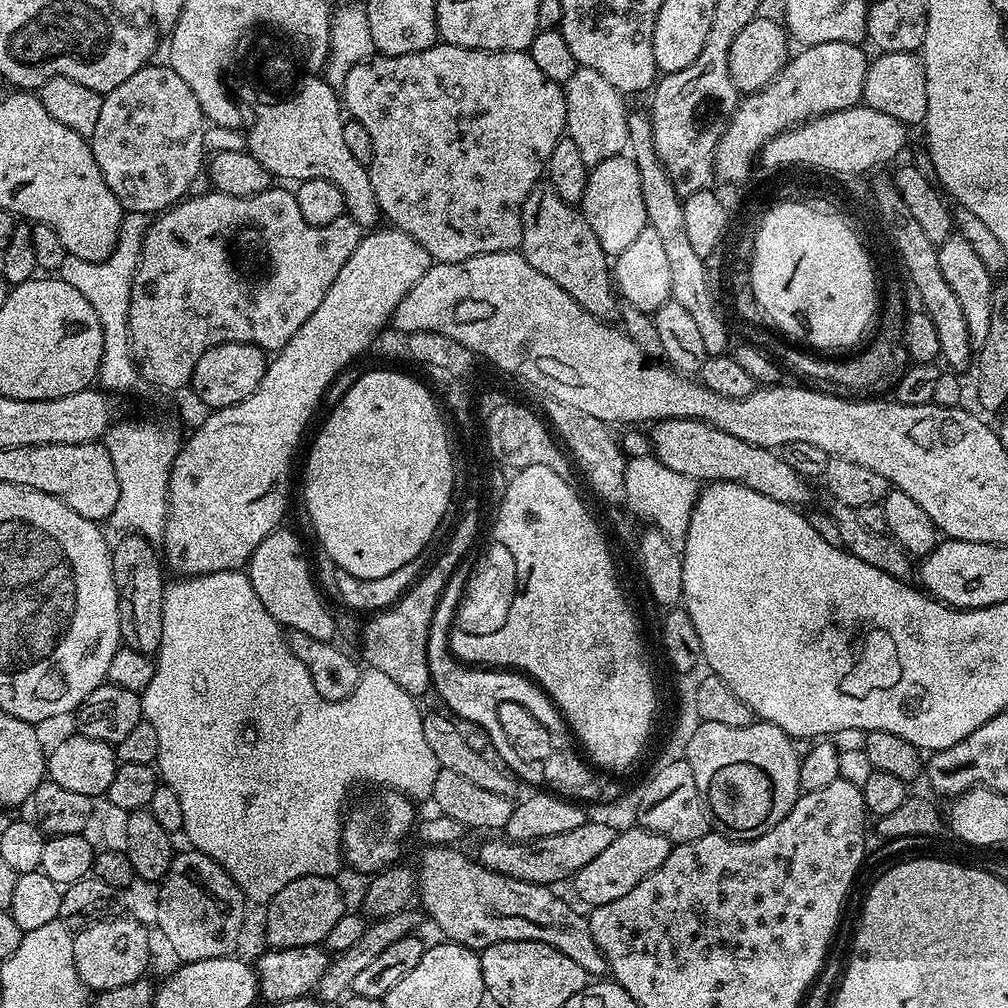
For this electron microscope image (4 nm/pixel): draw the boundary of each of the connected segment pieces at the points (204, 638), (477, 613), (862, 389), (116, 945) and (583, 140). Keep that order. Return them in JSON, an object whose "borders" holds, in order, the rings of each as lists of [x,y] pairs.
{"borders":[[[[243,571],[215,572],[205,576],[189,576],[176,578],[164,589],[164,605],[162,606],[162,642],[160,651],[155,653],[154,678],[150,678],[150,686],[142,694],[144,705],[143,719],[158,730],[158,776],[163,783],[178,794],[178,803],[182,805],[183,835],[195,851],[206,854],[238,882],[245,897],[260,906],[287,886],[294,878],[307,876],[335,877],[336,871],[342,868],[340,850],[340,830],[342,813],[345,811],[344,799],[348,796],[348,788],[355,784],[380,784],[385,789],[401,792],[413,802],[427,801],[434,790],[434,778],[438,778],[441,767],[438,758],[434,758],[434,750],[430,750],[430,742],[426,742],[422,708],[417,701],[398,682],[386,678],[386,674],[365,671],[361,675],[356,691],[345,700],[324,700],[318,690],[314,690],[314,682],[310,678],[310,670],[290,650],[285,629],[258,602],[258,594],[254,594],[254,586],[248,581]]],[[[490,540],[480,550],[478,548],[476,555],[468,558],[468,578],[463,586],[463,596],[456,607],[454,624],[466,634],[483,636],[494,634],[505,625],[517,590],[517,567],[510,550],[495,540]]],[[[892,288],[888,292],[888,297],[883,297],[882,307],[878,312],[878,324],[880,329],[876,332],[876,337],[872,341],[867,341],[868,348],[861,347],[857,356],[852,356],[849,360],[819,360],[819,355],[811,351],[803,350],[799,352],[796,348],[784,348],[780,352],[779,359],[789,364],[796,372],[801,372],[804,376],[813,376],[816,380],[825,380],[833,389],[844,394],[855,394],[864,398],[869,394],[884,394],[897,384],[904,372],[910,366],[906,342],[904,341],[904,318],[906,307],[904,308],[904,296],[898,289]]],[[[128,914],[116,916],[113,920],[100,920],[89,928],[73,935],[74,966],[85,989],[99,994],[106,990],[118,990],[118,986],[130,986],[149,971],[149,943],[147,927]]],[[[577,67],[574,75],[563,85],[566,98],[566,129],[567,139],[578,146],[582,153],[582,162],[586,162],[589,170],[598,162],[606,162],[606,158],[621,155],[628,147],[628,131],[626,122],[630,111],[629,105],[624,105],[625,97],[598,70]]]]}

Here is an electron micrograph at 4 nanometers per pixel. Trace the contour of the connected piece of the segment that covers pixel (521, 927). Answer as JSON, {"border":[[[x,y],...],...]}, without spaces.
{"border":[[[445,846],[445,847],[425,847],[423,849],[424,857],[421,858],[420,864],[418,863],[418,904],[420,900],[419,907],[422,909],[423,915],[428,916],[433,920],[434,923],[440,927],[440,932],[445,941],[461,944],[467,948],[473,950],[483,950],[494,946],[498,942],[510,942],[511,940],[533,940],[534,942],[546,942],[550,946],[554,946],[554,950],[562,950],[562,954],[566,954],[566,958],[574,958],[574,962],[578,962],[578,966],[582,966],[582,970],[588,972],[589,977],[600,978],[608,972],[608,964],[604,961],[604,955],[602,950],[598,950],[598,946],[594,942],[594,934],[590,934],[590,926],[588,925],[588,917],[579,907],[571,908],[562,897],[556,893],[551,887],[542,884],[531,884],[525,880],[519,880],[518,878],[510,878],[509,876],[503,876],[498,874],[494,870],[490,870],[485,864],[480,863],[479,859],[473,858],[472,860],[468,856],[463,856],[455,847]]]}

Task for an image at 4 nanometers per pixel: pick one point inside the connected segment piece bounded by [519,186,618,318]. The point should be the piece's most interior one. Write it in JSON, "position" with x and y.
{"position":[556,239]}

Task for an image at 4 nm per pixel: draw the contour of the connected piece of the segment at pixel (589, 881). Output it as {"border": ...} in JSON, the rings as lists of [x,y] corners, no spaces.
{"border":[[[639,826],[628,828],[625,832],[617,831],[610,847],[598,854],[598,858],[586,862],[586,866],[582,866],[582,870],[576,872],[574,885],[576,884],[576,896],[581,900],[579,903],[595,906],[614,902],[614,898],[622,898],[622,894],[630,894],[630,890],[634,890],[634,886],[642,882],[642,878],[654,874],[654,870],[658,870],[658,866],[666,862],[673,847],[672,841],[662,838],[662,834],[654,834]]]}

